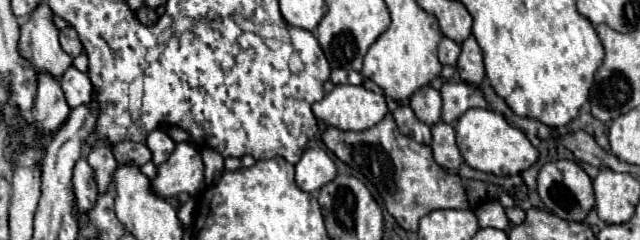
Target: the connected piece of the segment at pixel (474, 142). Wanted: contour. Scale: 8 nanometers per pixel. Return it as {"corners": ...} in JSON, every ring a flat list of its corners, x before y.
{"corners":[[470,108,456,124,456,142,466,164,494,176,514,176,530,168,538,160,538,150,530,144,522,130,510,126,500,112,488,108]]}

